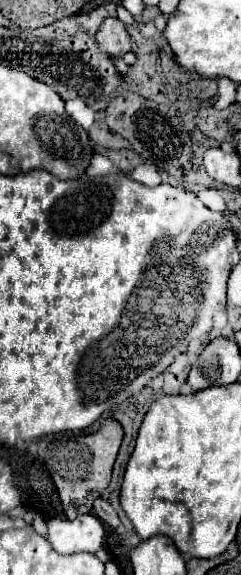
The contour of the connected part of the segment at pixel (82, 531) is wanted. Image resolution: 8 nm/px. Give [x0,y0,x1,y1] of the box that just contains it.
[49,515,105,553]

